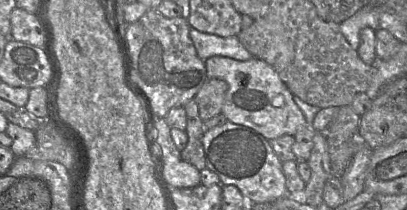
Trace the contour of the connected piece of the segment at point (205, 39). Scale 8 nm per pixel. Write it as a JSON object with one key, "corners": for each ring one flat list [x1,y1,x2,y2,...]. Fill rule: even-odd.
{"corners":[[190,27,190,37,198,56,204,61,212,56,224,56,239,61,254,58,242,45,237,36,221,37,214,34,203,33]]}

